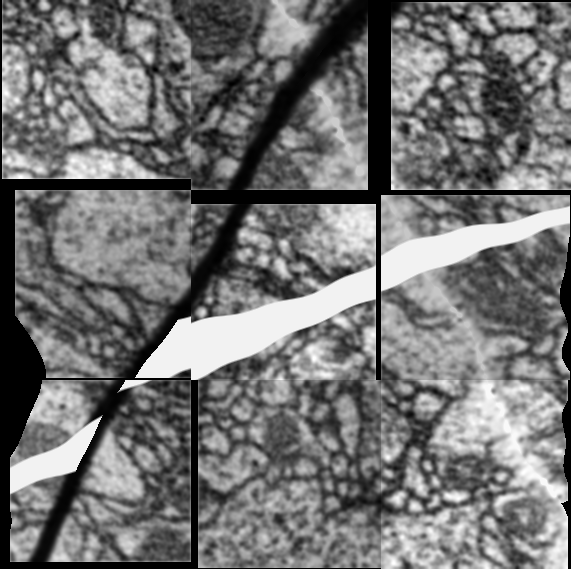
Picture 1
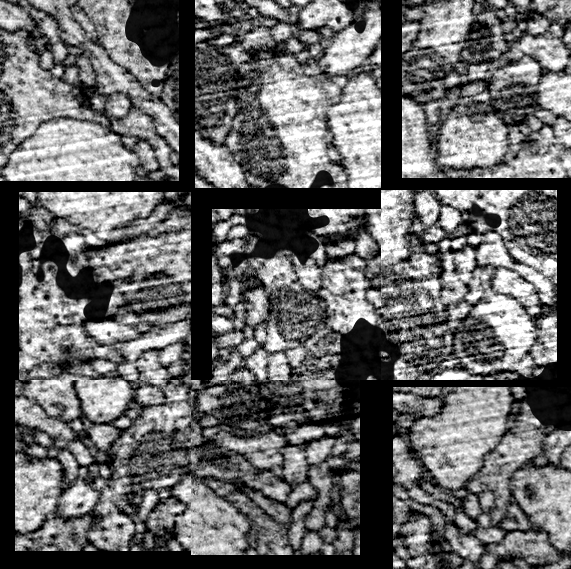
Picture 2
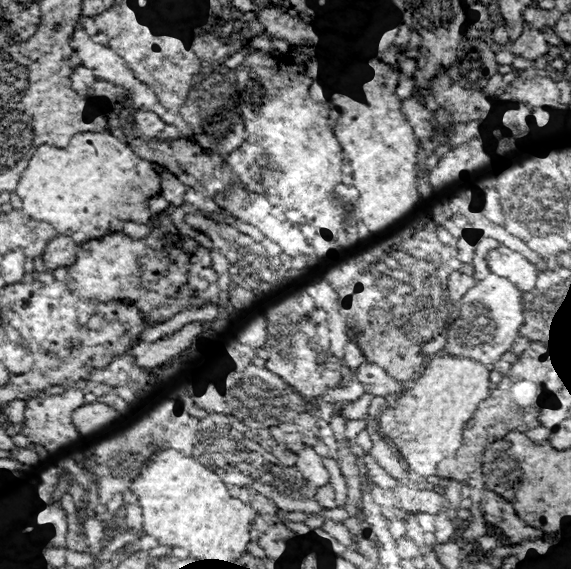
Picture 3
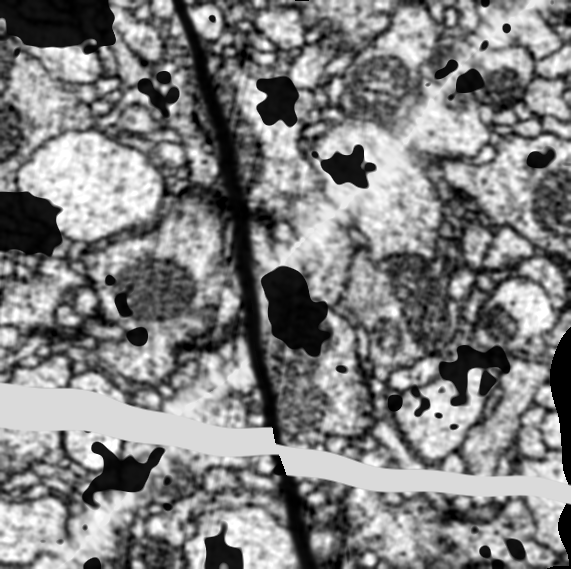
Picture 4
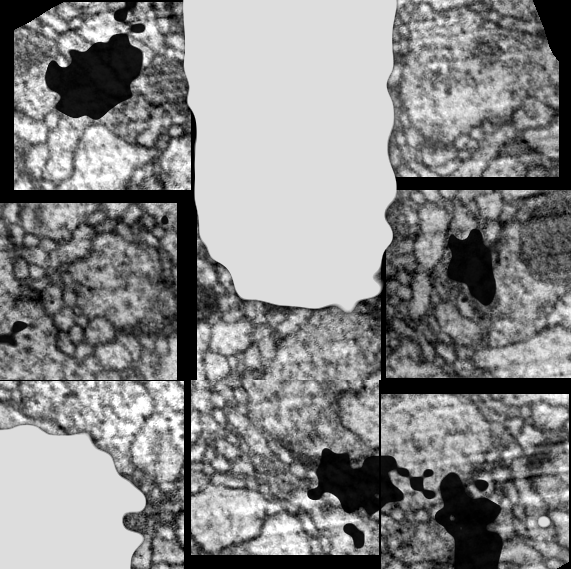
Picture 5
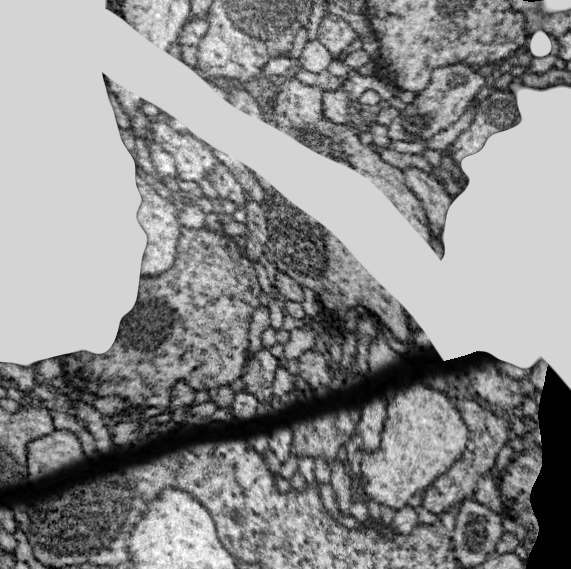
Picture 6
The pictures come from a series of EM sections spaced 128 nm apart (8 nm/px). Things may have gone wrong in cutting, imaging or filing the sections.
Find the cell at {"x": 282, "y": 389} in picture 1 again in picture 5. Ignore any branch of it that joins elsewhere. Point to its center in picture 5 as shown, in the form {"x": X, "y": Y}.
{"x": 228, "y": 339}

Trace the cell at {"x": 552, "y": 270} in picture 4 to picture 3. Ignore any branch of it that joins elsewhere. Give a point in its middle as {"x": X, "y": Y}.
{"x": 521, "y": 272}

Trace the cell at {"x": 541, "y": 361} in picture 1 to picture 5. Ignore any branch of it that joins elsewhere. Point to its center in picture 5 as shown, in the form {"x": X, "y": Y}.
{"x": 136, "y": 109}

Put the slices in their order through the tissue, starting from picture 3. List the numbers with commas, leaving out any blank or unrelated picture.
3, 2, 4, 6, 5, 1

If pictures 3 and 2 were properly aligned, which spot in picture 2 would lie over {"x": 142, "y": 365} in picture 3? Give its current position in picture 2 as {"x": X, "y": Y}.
{"x": 145, "y": 340}

